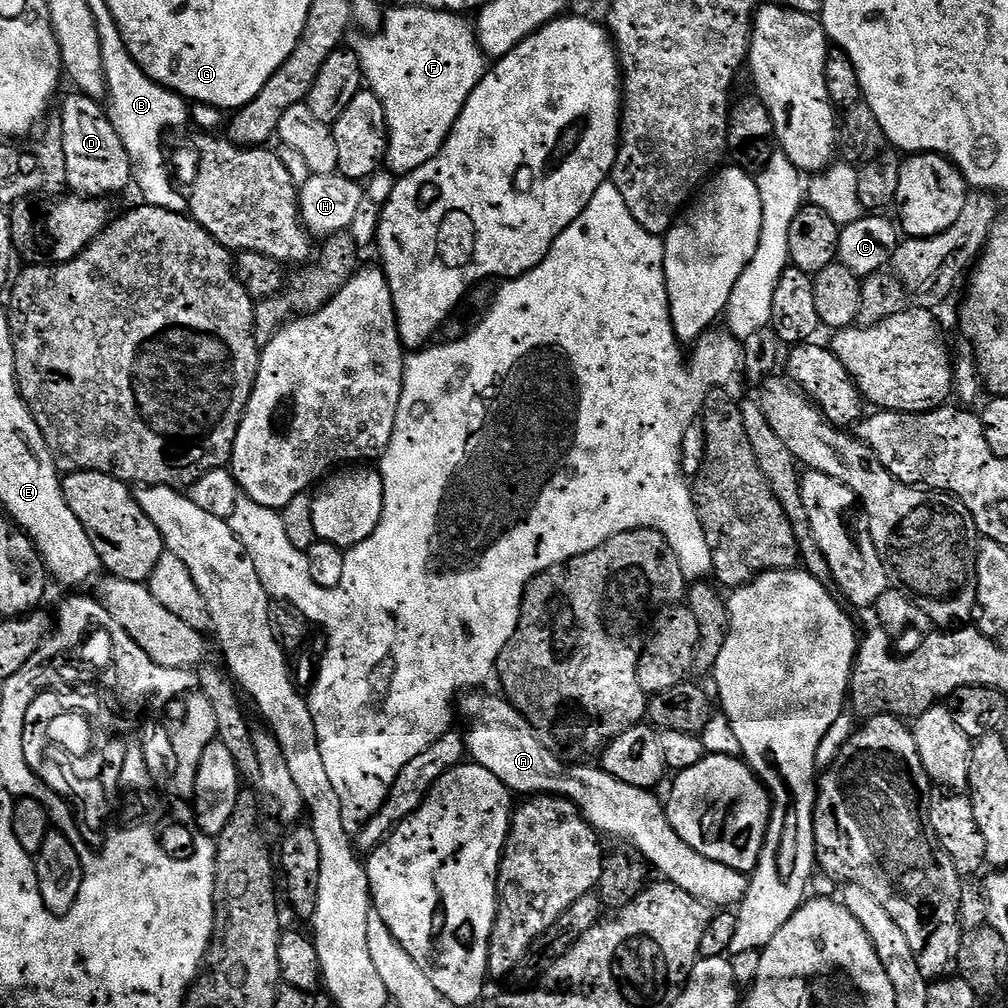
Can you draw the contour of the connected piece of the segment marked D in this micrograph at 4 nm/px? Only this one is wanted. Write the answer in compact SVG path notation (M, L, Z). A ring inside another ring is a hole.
M71 94L58 108L62 118L62 150L66 150L66 178L75 195L109 198L134 180L134 165L109 113L91 96Z

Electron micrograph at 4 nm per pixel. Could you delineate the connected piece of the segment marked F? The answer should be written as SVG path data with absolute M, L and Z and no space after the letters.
M397 8L385 15L382 30L363 37L364 41L354 48L356 57L364 71L367 87L382 102L388 127L388 155L386 168L395 174L407 174L418 170L430 158L442 150L466 98L478 86L486 71L486 57L476 41L476 34L471 23L463 15L451 12L435 12L429 8Z

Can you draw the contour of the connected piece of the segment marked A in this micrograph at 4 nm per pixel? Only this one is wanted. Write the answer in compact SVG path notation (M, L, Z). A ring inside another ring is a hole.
M472 690L467 694L461 695L458 700L458 708L465 712L472 719L472 729L466 732L466 752L475 763L480 764L494 778L498 778L505 784L509 792L519 794L521 797L531 798L533 796L559 796L562 800L569 800L576 805L581 816L596 829L597 833L603 834L608 838L615 838L620 842L627 842L644 855L653 869L661 872L663 879L667 883L678 886L686 890L694 898L703 900L709 906L736 906L743 900L748 889L749 877L738 870L730 870L730 866L722 866L720 862L710 862L698 850L686 846L682 838L670 826L665 805L649 789L639 788L638 786L626 786L626 782L618 782L603 767L584 768L588 766L573 766L571 763L560 760L536 737L536 731L526 722L526 718L514 705L509 704L503 695L483 696L483 691Z

